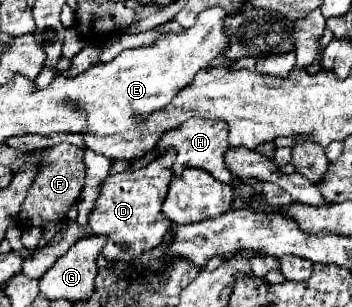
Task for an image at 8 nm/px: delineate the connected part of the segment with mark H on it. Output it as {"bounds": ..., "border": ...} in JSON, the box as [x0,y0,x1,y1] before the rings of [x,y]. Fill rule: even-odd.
{"bounds":[163,118,233,184],"border":[[[191,118],[183,126],[167,132],[163,136],[163,142],[167,140],[165,148],[175,148],[177,150],[177,160],[173,162],[173,172],[181,174],[185,168],[201,168],[207,170],[215,180],[229,184],[233,174],[225,166],[225,154],[229,150],[227,142],[227,122],[223,120],[203,120],[203,118]]]}

